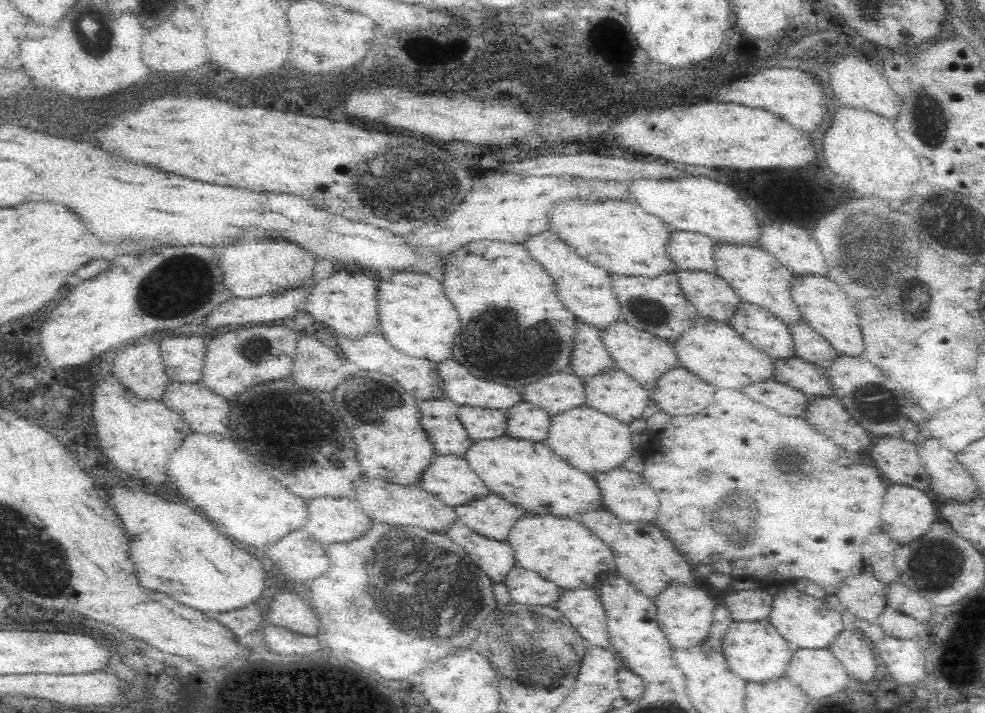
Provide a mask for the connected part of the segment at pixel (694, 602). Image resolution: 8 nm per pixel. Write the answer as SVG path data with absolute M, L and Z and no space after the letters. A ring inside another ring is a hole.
M670 580L666 582L666 585L660 590L658 598L656 598L656 606L658 606L658 624L660 624L660 628L664 630L666 640L668 640L674 648L698 646L698 644L702 644L702 642L708 638L708 634L710 634L714 608L718 605L717 598L714 598L714 600L716 600L716 604L714 604L714 600L708 596L708 594L712 594L712 591L703 584L702 586L698 586L698 588L696 588L696 586L698 586L696 583L680 584L677 580Z

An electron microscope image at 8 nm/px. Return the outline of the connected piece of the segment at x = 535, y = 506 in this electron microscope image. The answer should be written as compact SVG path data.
M504 435L473 440L462 457L466 458L474 474L482 478L489 493L514 502L527 513L554 512L558 516L577 516L587 509L604 507L602 495L596 482L590 478L591 474L570 466L546 444Z

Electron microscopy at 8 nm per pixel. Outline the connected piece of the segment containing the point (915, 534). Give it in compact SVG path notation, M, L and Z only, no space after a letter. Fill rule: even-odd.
M902 484L886 490L881 512L889 535L900 545L926 534L936 520L934 502L917 488Z

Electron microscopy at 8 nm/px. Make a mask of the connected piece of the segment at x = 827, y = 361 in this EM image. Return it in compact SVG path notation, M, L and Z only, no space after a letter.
M802 318L795 323L788 322L787 328L792 335L794 355L827 372L833 361L837 359L837 351L820 338Z

